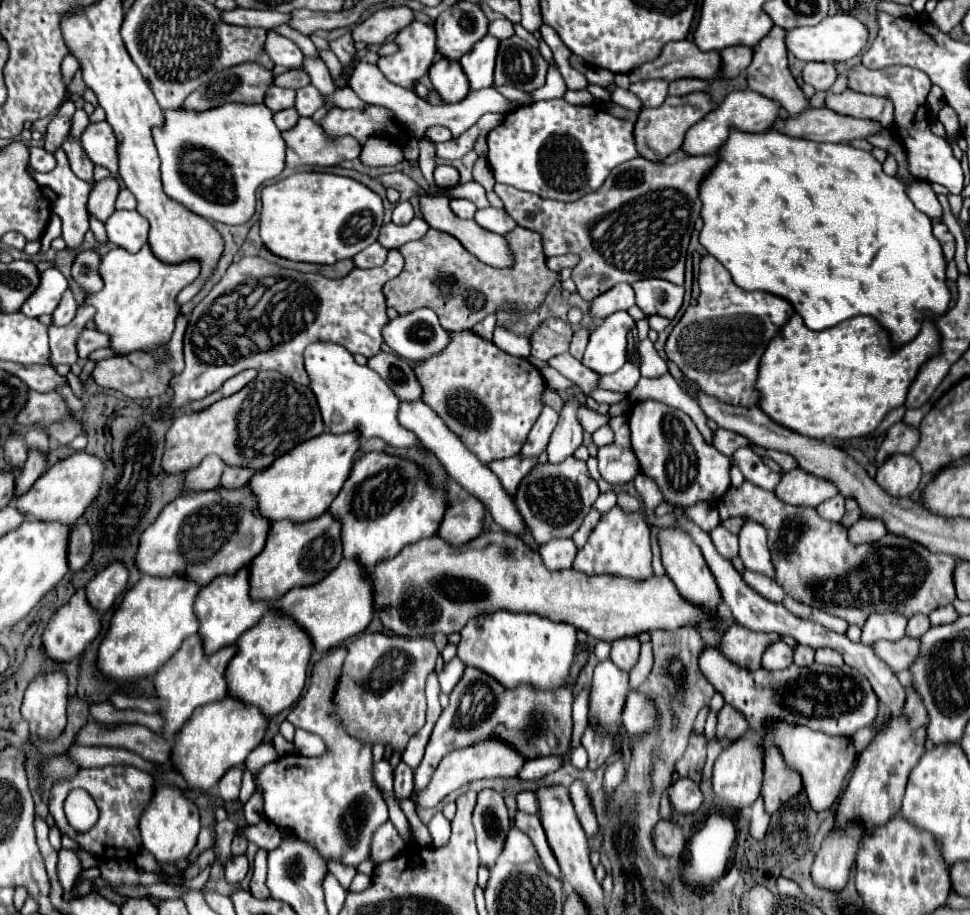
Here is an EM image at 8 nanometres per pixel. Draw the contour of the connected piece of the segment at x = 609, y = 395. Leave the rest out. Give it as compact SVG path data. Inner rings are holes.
M593 390L593 392L589 392L587 396L591 396L593 400L597 400L597 402L605 402L605 404L615 404L615 402L619 402L619 400L623 400L627 394L613 394L613 392L609 392L609 390Z

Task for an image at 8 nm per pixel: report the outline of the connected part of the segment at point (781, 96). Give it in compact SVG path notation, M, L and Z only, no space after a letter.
M773 26L769 30L769 34L753 48L753 62L747 68L747 80L749 80L749 88L751 90L755 90L755 92L759 92L759 94L763 94L767 98L773 98L789 114L797 114L797 110L807 110L809 104L805 100L801 88L797 86L795 78L789 72L789 66L787 66L787 50L785 50L783 38L785 38L785 30L779 28L779 26Z

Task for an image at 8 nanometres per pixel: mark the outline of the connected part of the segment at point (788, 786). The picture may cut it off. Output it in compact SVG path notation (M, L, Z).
M767 740L765 742L765 782L761 796L765 800L765 810L769 814L778 812L779 802L787 802L791 796L803 790L801 774L789 766L781 754L781 750Z

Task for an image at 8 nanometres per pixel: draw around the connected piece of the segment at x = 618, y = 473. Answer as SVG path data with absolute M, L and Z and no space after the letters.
M625 416L611 418L609 426L615 432L615 442L599 448L599 454L597 454L599 474L609 484L633 482L641 470L639 470L637 456L633 454L633 448L629 446L627 418Z

